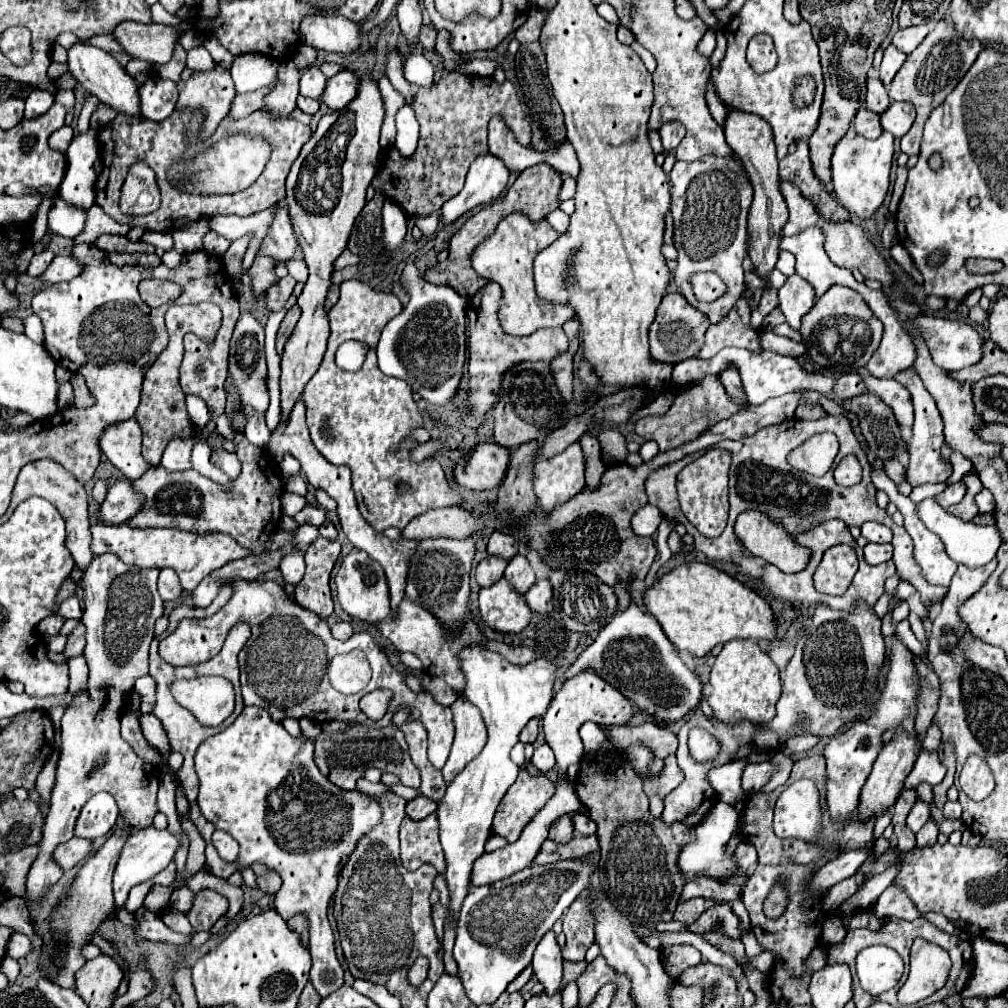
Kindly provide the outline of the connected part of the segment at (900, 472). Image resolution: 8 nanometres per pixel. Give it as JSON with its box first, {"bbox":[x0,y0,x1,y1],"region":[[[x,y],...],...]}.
{"bbox":[884,458,906,483],"region":[[[897,458],[884,462],[887,475],[896,483],[900,483],[906,479],[906,468],[899,462]]]}

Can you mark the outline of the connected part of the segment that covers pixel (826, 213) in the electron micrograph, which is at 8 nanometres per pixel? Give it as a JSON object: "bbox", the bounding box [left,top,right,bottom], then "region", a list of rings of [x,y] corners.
{"bbox":[779,139,849,223],"region":[[[799,139],[797,149],[793,155],[787,155],[783,161],[779,161],[779,175],[783,181],[791,181],[795,187],[801,189],[803,197],[809,197],[809,201],[815,205],[817,213],[833,223],[849,221],[849,213],[835,203],[831,193],[827,191],[827,185],[819,181],[813,173],[813,165],[809,159],[809,145],[807,139]]]}

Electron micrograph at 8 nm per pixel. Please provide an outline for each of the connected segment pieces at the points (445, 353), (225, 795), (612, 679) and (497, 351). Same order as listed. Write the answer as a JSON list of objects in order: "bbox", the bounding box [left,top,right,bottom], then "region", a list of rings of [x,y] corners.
[{"bbox":[377,261,467,407],"region":[[[413,261],[405,265],[401,285],[409,293],[409,305],[401,315],[389,321],[381,333],[377,343],[379,369],[389,377],[405,379],[413,391],[435,407],[451,405],[465,365],[467,299],[447,285],[433,285],[425,281]]]},{"bbox":[195,707,381,997],"region":[[[245,707],[241,715],[225,731],[205,739],[195,755],[195,769],[201,781],[197,803],[201,813],[217,827],[227,831],[239,841],[239,859],[235,861],[236,871],[227,879],[233,886],[240,887],[243,878],[238,867],[262,863],[277,871],[283,879],[281,889],[275,893],[275,907],[283,919],[293,917],[297,911],[309,915],[311,943],[309,951],[313,957],[313,967],[309,981],[321,997],[331,995],[343,985],[343,969],[335,951],[334,933],[327,921],[327,905],[337,889],[337,877],[359,837],[373,829],[381,821],[381,807],[373,797],[359,791],[343,791],[321,775],[313,761],[313,741],[303,735],[293,739],[283,725],[271,721],[269,713],[261,707]]]},{"bbox":[565,603,701,723],"region":[[[633,603],[599,631],[593,645],[589,645],[565,673],[565,679],[587,667],[595,669],[609,685],[615,685],[629,701],[635,701],[639,709],[653,715],[659,723],[681,719],[701,701],[699,677],[679,659],[677,649],[669,643],[655,617]]]},{"bbox":[467,283,569,427],"region":[[[489,283],[485,285],[469,303],[479,303],[475,307],[477,319],[469,319],[469,407],[471,415],[467,417],[469,427],[479,427],[483,423],[483,415],[489,407],[497,403],[499,397],[499,383],[501,375],[519,361],[553,361],[559,357],[559,353],[567,353],[569,339],[563,333],[563,329],[539,329],[531,333],[529,337],[511,337],[509,333],[503,333],[503,327],[499,325],[497,311],[499,301],[503,297],[501,285]]]}]

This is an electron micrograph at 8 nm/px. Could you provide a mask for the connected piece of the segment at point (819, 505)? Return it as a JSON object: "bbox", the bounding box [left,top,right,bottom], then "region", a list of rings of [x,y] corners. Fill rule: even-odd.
{"bbox":[645,415,947,605],"region":[[[837,415],[837,417],[823,417],[823,419],[817,419],[817,421],[799,421],[799,419],[789,419],[789,421],[783,421],[781,425],[769,425],[769,427],[763,427],[759,429],[755,435],[751,437],[743,437],[739,441],[726,440],[719,441],[717,447],[721,449],[727,449],[733,453],[733,461],[731,461],[731,471],[729,471],[729,503],[731,503],[731,509],[729,509],[729,523],[725,527],[725,531],[715,537],[715,539],[709,539],[709,537],[703,537],[691,523],[689,519],[683,515],[681,507],[679,507],[679,499],[677,499],[677,489],[675,489],[675,475],[685,467],[689,465],[691,461],[696,460],[702,455],[701,452],[691,453],[679,461],[673,461],[671,465],[663,465],[659,469],[653,469],[651,475],[647,477],[645,481],[645,493],[649,497],[649,503],[659,507],[663,511],[663,515],[667,519],[675,519],[679,523],[683,523],[687,527],[687,533],[695,539],[695,549],[705,553],[713,563],[729,563],[729,565],[735,565],[733,561],[733,553],[747,553],[743,549],[743,543],[735,537],[735,531],[733,531],[733,525],[735,525],[735,519],[749,511],[749,509],[755,509],[755,511],[761,511],[765,513],[771,521],[783,525],[783,529],[787,529],[787,533],[791,533],[791,537],[799,535],[799,533],[805,533],[807,529],[815,529],[815,525],[821,525],[825,521],[831,521],[831,519],[841,519],[847,527],[861,527],[865,521],[877,521],[877,523],[883,523],[887,527],[891,527],[893,533],[892,545],[893,545],[893,557],[895,561],[895,567],[897,567],[897,573],[901,575],[901,579],[909,581],[911,585],[915,585],[915,589],[921,593],[921,601],[923,605],[933,605],[935,601],[943,599],[945,593],[947,593],[947,587],[935,587],[935,585],[929,585],[923,575],[919,573],[919,567],[915,565],[913,561],[913,543],[911,543],[911,537],[907,535],[907,531],[899,525],[895,525],[895,521],[887,515],[885,509],[879,509],[877,503],[875,503],[875,487],[871,483],[871,467],[867,460],[867,456],[861,447],[859,447],[859,441],[855,439],[853,431],[851,431],[851,425],[845,417]],[[813,429],[819,429],[821,433],[825,431],[831,431],[837,435],[841,447],[839,447],[839,457],[835,461],[835,465],[839,465],[839,461],[845,457],[845,455],[855,455],[863,467],[863,479],[861,483],[857,485],[851,485],[851,487],[841,487],[833,481],[833,471],[829,471],[827,475],[823,477],[815,477],[815,475],[809,475],[809,473],[803,473],[795,467],[791,467],[787,463],[787,455],[797,449],[801,443],[803,443],[803,435],[813,435]]]}

